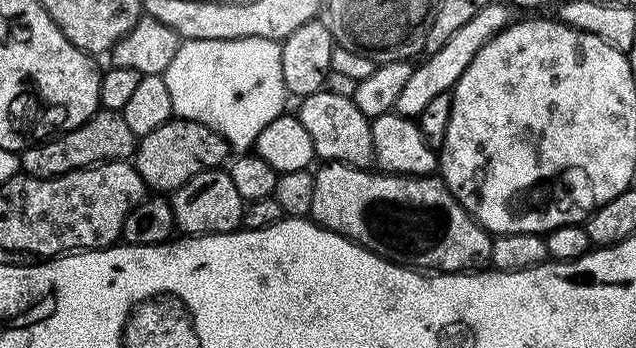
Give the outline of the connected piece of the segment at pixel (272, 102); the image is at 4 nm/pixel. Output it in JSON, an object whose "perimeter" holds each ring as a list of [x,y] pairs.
{"perimeter":[[[238,38],[237,40],[183,40],[169,68],[162,73],[165,88],[169,88],[169,100],[173,100],[172,115],[177,118],[197,120],[227,141],[235,152],[252,149],[262,130],[273,124],[277,116],[284,113],[283,106],[289,101],[287,85],[281,72],[282,45],[265,38]]]}

